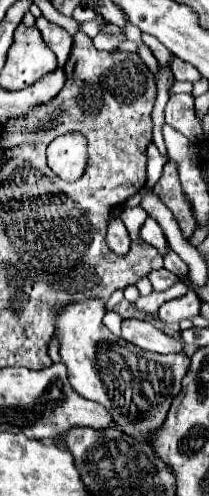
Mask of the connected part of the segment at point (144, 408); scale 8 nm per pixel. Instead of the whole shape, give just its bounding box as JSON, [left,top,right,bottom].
[57,297,189,445]

